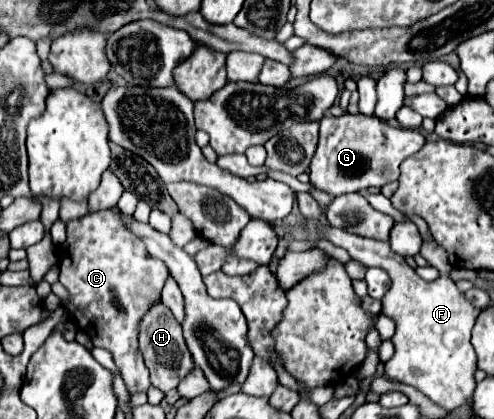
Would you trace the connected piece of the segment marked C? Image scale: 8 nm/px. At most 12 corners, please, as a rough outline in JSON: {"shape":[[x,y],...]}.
{"shape":[[112,208],[70,220],[64,306],[112,354],[130,396],[152,384],[138,320],[168,268]]}

